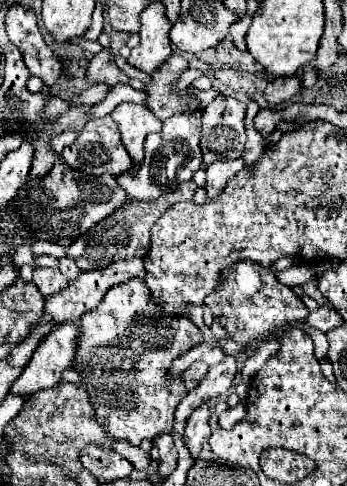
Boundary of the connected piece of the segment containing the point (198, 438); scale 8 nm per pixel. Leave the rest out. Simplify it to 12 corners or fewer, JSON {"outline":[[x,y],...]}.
{"outline":[[209,405],[193,411],[185,427],[185,445],[197,457],[211,437]]}

